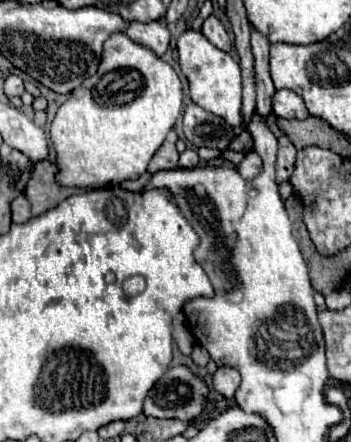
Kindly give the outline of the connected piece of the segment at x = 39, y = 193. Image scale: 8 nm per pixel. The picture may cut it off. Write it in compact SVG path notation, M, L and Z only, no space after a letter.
M42 160L34 164L34 176L30 186L26 188L26 196L32 204L32 216L40 216L52 208L56 208L64 198L80 192L90 192L98 188L64 188L58 184L58 166L50 160Z

